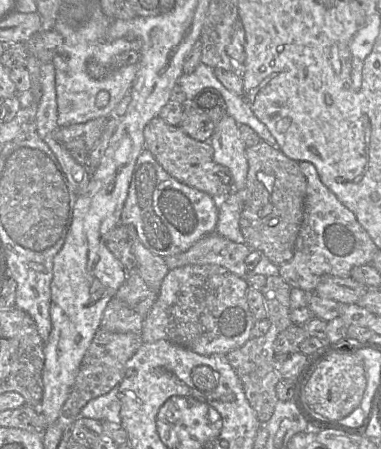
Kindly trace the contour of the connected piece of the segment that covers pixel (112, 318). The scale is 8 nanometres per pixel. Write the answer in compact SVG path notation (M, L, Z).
M113 297L103 313L100 329L113 333L140 333L144 318L126 303Z

